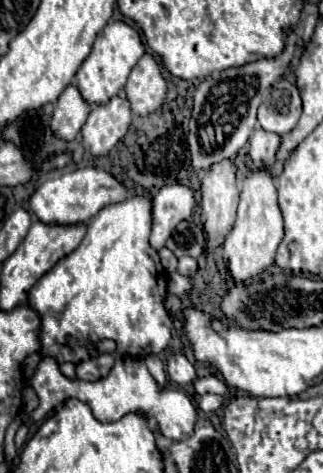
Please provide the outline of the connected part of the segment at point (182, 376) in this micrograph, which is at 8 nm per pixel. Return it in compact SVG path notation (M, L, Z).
M175 353L167 361L167 375L171 381L179 385L187 385L193 381L193 365L187 361L183 353Z

